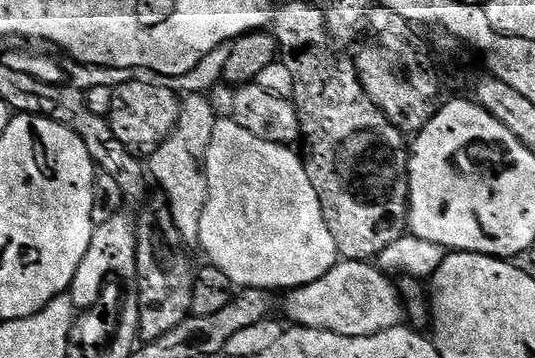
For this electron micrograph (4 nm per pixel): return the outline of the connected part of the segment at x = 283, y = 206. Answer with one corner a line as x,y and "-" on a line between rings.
216,120
213,127
213,139
209,139
209,151
207,152
209,203
205,207
205,215
199,224
201,227
199,245
201,249
207,252
206,260
221,271
225,271
225,275
229,275
229,279
233,279
236,287
246,286
249,289
269,289
272,291
283,289
282,291
290,291
321,279
341,258
339,256
339,248
337,247
337,239
333,239
333,231
329,229
329,223
323,214
321,199
317,195
317,191
313,191
313,183
309,183
309,175
307,174
307,166
304,158
300,154
298,157
294,153
296,151
294,148
278,145
277,143
269,143
265,139
257,139
257,135
245,131
245,127
238,125
235,120
226,120

